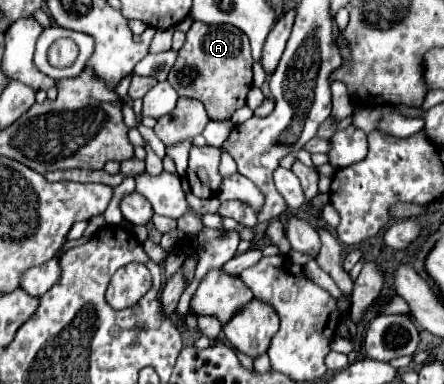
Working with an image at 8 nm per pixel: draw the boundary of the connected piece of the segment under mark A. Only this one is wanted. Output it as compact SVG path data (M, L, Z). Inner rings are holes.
M194 21L186 45L178 51L178 63L174 63L168 81L180 97L198 99L206 107L210 119L230 119L238 107L246 105L246 95L252 87L252 55L248 37L238 31L238 27Z

